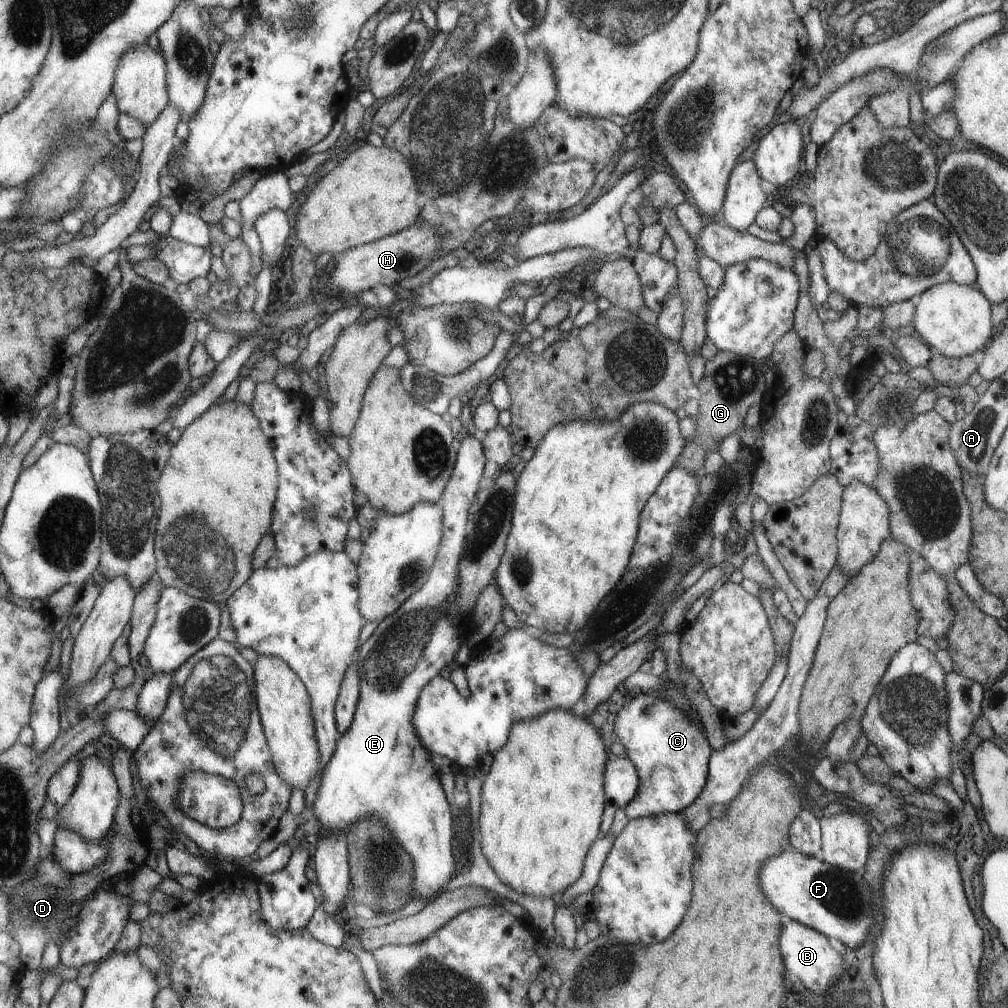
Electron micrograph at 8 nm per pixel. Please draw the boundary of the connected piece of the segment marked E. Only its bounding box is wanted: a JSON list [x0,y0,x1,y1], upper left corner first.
[311,434,484,900]

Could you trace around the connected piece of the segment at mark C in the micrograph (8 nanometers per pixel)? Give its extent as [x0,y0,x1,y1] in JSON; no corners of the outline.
[613,690,709,820]

